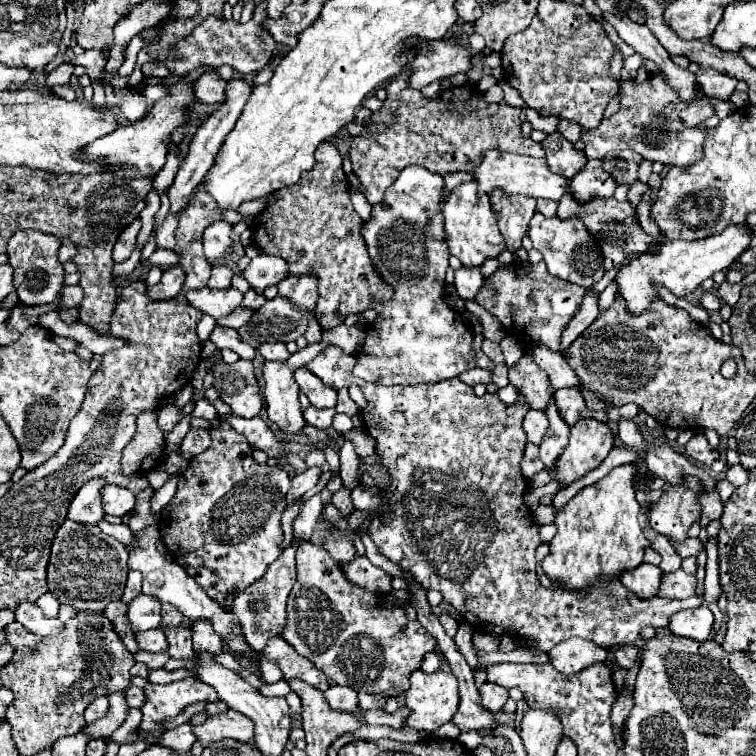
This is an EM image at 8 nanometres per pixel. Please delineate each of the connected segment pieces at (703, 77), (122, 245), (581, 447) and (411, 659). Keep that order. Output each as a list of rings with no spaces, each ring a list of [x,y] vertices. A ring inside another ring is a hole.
[[[707,68],[707,70],[699,70],[697,72],[697,82],[701,84],[703,92],[707,96],[713,96],[713,98],[725,98],[729,100],[731,94],[735,92],[735,86],[737,86],[737,80],[713,70],[713,68]]]
[[[135,218],[117,238],[115,242],[115,250],[113,250],[113,260],[115,262],[123,262],[131,256],[133,248],[135,248],[135,238],[137,238],[137,232],[141,230],[141,218]]]
[[[595,418],[579,420],[575,426],[571,426],[569,444],[557,458],[555,468],[549,470],[551,480],[559,482],[561,486],[573,484],[587,472],[599,468],[611,448],[613,432],[607,424]]]
[[[309,542],[301,544],[297,550],[297,582],[287,600],[287,622],[281,636],[305,658],[309,658],[319,670],[325,672],[335,684],[349,686],[355,692],[373,692],[397,696],[409,686],[409,674],[419,670],[425,652],[435,648],[435,640],[419,626],[419,622],[407,620],[401,606],[391,604],[379,594],[369,594],[367,590],[347,582],[337,562],[321,548]]]

